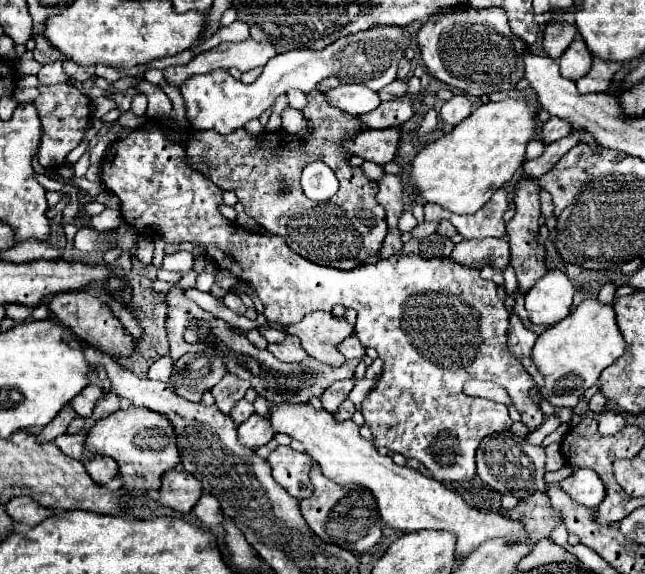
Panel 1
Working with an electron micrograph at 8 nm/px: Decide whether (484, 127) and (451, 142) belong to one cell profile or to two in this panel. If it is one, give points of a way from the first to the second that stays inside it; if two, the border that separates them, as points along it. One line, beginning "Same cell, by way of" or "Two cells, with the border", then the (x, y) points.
Same cell, by way of (468, 134)

